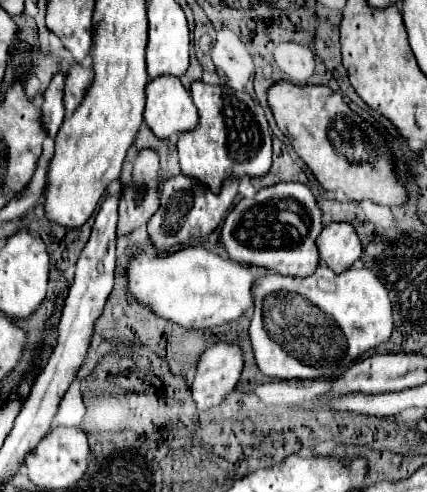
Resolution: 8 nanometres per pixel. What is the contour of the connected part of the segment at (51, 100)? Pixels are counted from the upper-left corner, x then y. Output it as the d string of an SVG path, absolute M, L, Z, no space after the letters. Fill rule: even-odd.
M57 71L43 95L43 105L41 105L43 121L47 121L47 131L51 137L55 137L55 133L59 131L63 123L63 115L65 115L63 87L65 87L65 73Z

